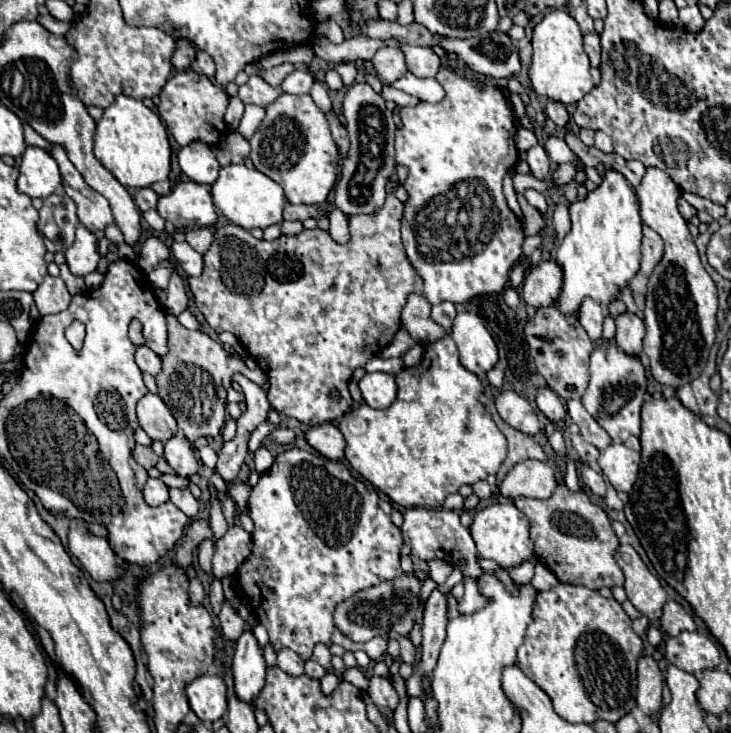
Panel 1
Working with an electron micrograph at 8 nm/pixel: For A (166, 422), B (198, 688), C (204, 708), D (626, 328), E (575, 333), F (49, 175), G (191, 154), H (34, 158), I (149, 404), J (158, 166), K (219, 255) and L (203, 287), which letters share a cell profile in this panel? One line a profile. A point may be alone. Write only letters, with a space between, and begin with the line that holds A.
A I
B C
D
E
F H
G
J
K L

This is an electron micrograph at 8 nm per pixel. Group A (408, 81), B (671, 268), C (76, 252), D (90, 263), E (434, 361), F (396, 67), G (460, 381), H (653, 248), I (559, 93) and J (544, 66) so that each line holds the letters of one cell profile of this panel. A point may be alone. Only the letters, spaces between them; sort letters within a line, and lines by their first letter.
A
B
C D
E G
F
H
I J

